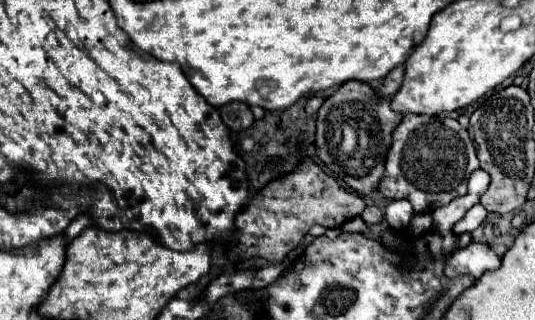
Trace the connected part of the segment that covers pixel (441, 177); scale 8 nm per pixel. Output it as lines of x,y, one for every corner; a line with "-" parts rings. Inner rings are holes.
406,114
392,134
392,148
388,150
386,172
378,192
392,200
410,200
416,212
434,212
454,198
464,196
468,192
468,178
478,168
474,144
458,120
448,116

